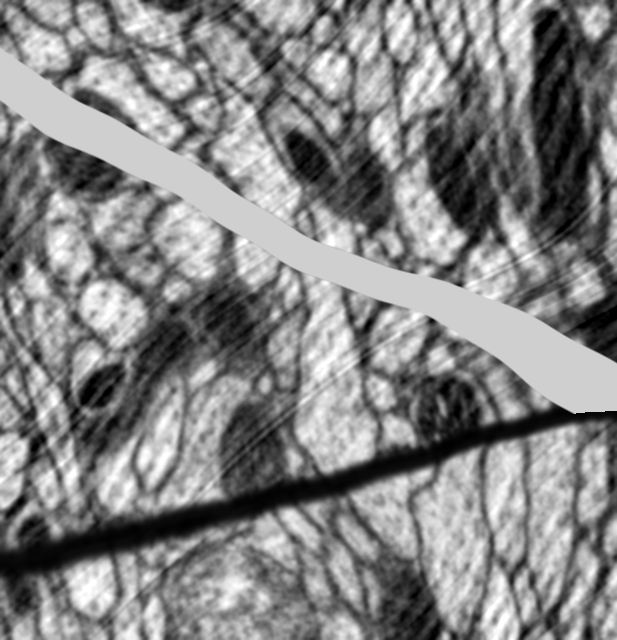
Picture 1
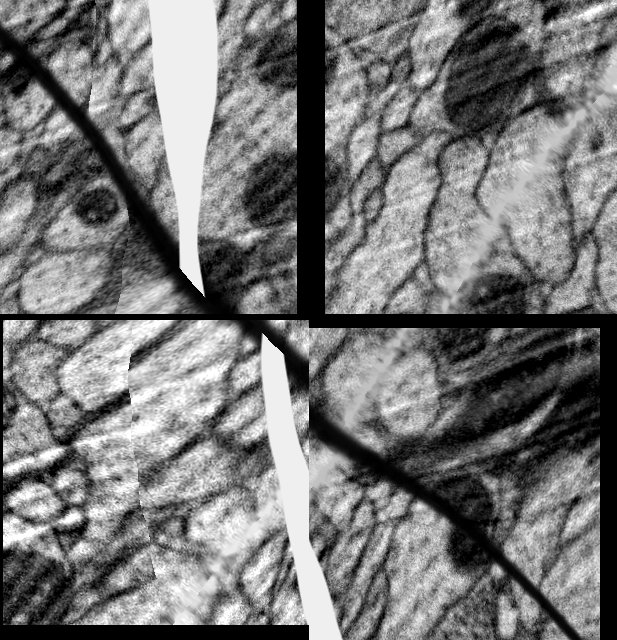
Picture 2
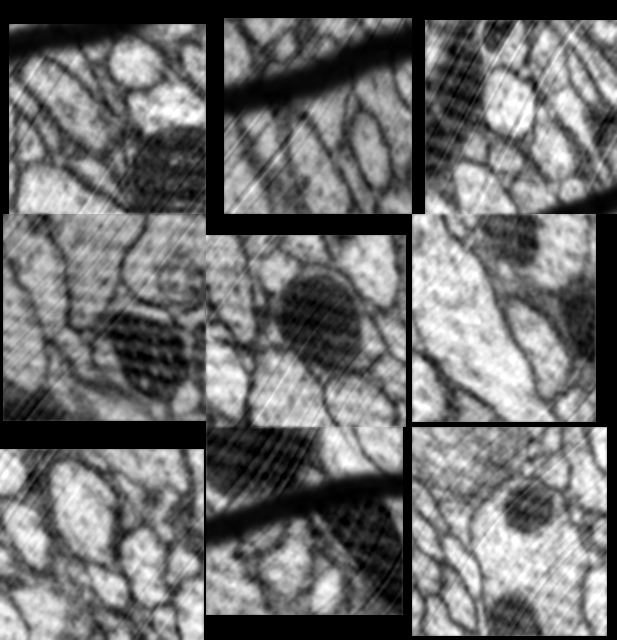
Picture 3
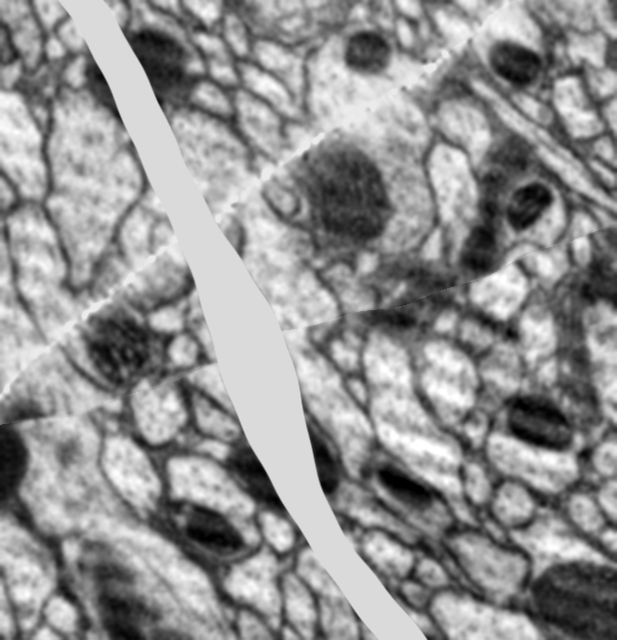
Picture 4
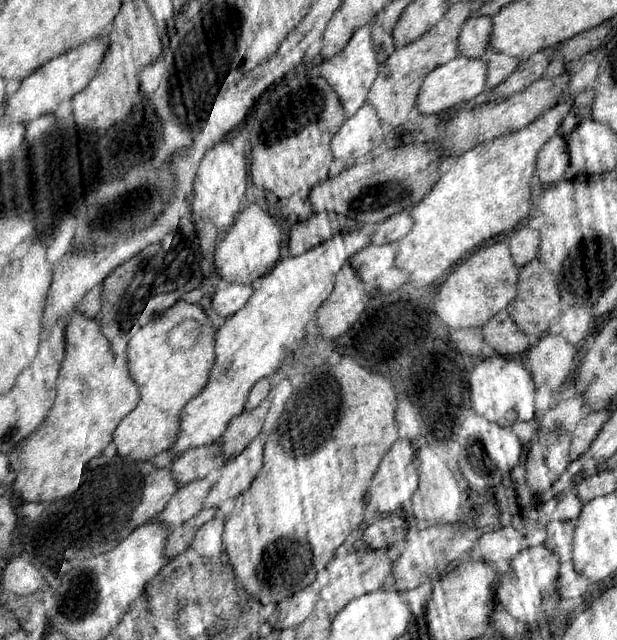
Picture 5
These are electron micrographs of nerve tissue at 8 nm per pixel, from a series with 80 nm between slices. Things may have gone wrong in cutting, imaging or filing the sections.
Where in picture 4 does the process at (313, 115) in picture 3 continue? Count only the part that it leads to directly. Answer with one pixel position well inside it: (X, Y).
(253, 583)

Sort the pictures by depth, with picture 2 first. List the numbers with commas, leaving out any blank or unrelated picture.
2, 5, 3, 1, 4

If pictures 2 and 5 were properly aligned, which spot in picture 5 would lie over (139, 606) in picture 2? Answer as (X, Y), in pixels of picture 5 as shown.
(546, 31)

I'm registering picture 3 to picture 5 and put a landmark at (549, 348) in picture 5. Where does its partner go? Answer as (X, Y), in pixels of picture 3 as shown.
(550, 161)

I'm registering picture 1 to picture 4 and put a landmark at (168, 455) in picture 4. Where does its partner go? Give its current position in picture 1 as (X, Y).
(446, 267)

